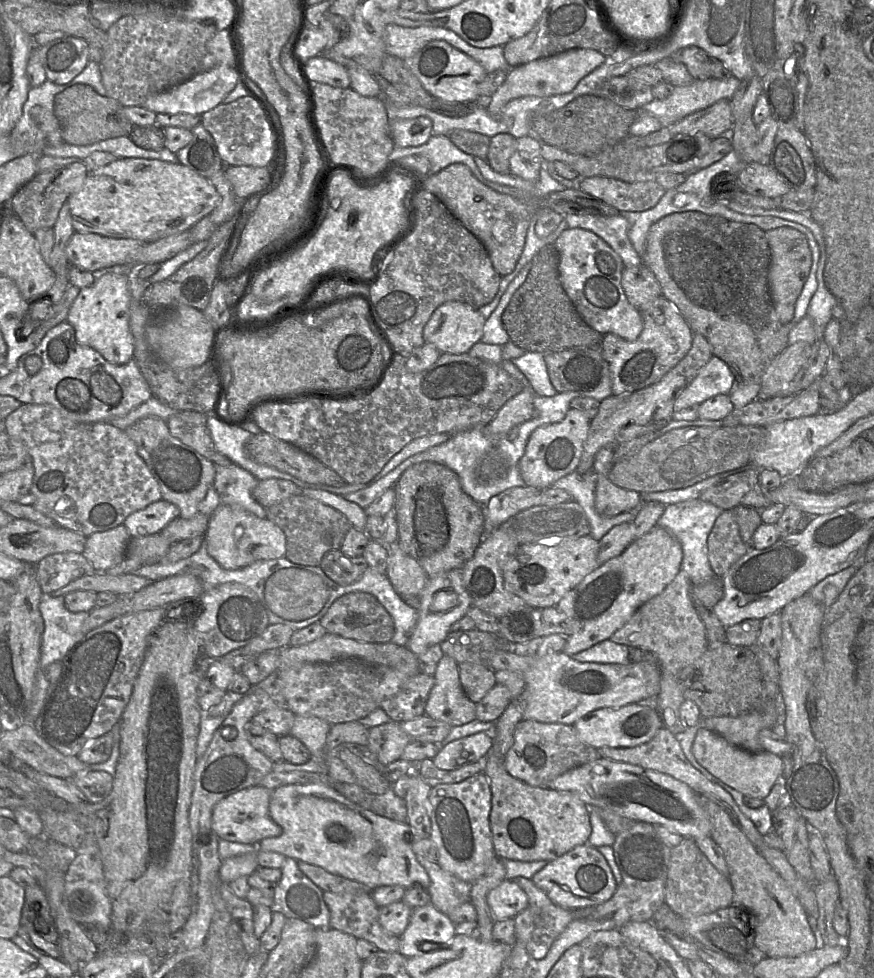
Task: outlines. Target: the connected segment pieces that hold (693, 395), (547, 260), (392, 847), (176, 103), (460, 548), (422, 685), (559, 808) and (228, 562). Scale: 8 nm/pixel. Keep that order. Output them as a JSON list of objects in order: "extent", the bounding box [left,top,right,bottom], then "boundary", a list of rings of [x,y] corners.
[{"extent":[674,356,735,411],"boundary":[[[713,356],[677,397],[674,411],[700,405],[719,394],[729,394],[734,386],[735,377],[730,367],[722,359]]]},{"extent":[501,244,603,352],"boundary":[[[553,244],[540,248],[531,259],[524,281],[514,292],[501,317],[510,342],[527,352],[554,352],[571,348],[600,348],[603,334],[590,327],[567,296],[559,277],[558,253]]]},{"extent":[257,784,430,890],"boundary":[[[290,784],[275,788],[272,791],[270,798],[269,815],[271,819],[282,828],[282,833],[278,837],[269,837],[260,841],[257,850],[277,852],[297,861],[303,861],[305,863],[319,866],[329,873],[342,876],[349,880],[357,881],[373,890],[380,886],[392,885],[402,886],[406,889],[413,886],[421,886],[422,888],[427,889],[430,885],[430,879],[426,870],[418,862],[412,850],[411,829],[408,823],[400,823],[363,809],[362,807],[358,806],[357,804],[351,802],[343,795],[341,795],[331,784]]]},{"extent":[141,65,237,116],"boundary":[[[220,65],[197,74],[171,89],[149,95],[141,106],[156,114],[189,113],[201,116],[221,104],[223,99],[235,88],[237,83],[237,75],[233,67]]]},{"extent":[393,462,485,577],"boundary":[[[421,462],[405,471],[393,488],[396,493],[394,512],[398,523],[396,542],[401,549],[420,564],[428,577],[461,569],[483,541],[485,508],[464,492],[458,475],[444,465]]]},{"extent":[379,673,434,723],"boundary":[[[419,673],[407,680],[398,693],[383,701],[379,708],[391,721],[399,723],[425,715],[434,681],[434,675]]]},{"extent":[484,750,592,862],"boundary":[[[490,750],[484,759],[484,774],[489,780],[492,794],[489,821],[497,857],[524,862],[551,861],[579,845],[586,844],[592,831],[590,808],[573,792],[535,787],[512,777],[505,768],[505,757],[494,755]]]},{"extent":[203,504,286,570],"boundary":[[[220,504],[213,511],[203,542],[209,556],[228,570],[243,568],[259,560],[283,558],[286,552],[285,535],[276,524],[235,505]]]}]

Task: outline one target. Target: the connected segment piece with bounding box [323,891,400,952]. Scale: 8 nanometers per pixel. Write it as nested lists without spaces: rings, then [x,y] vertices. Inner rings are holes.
[[[323,892],[330,921],[329,928],[364,939],[380,951],[398,952],[400,936],[385,931],[378,921],[379,908],[368,893]]]

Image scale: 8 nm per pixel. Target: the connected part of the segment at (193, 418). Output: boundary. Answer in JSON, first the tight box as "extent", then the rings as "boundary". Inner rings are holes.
{"extent":[166,410,237,466],"boundary":[[[181,410],[169,417],[166,424],[174,437],[192,447],[210,462],[223,466],[237,465],[215,447],[207,426],[208,414]]]}

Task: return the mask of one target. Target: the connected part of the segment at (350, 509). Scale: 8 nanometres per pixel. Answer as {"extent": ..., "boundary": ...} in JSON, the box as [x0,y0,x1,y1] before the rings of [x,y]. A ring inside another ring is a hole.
{"extent":[300,489,367,531],"boundary":[[[300,489],[300,494],[315,500],[318,500],[341,512],[351,523],[353,527],[360,531],[365,531],[367,515],[363,508],[352,503],[342,496],[335,495],[322,490]]]}

